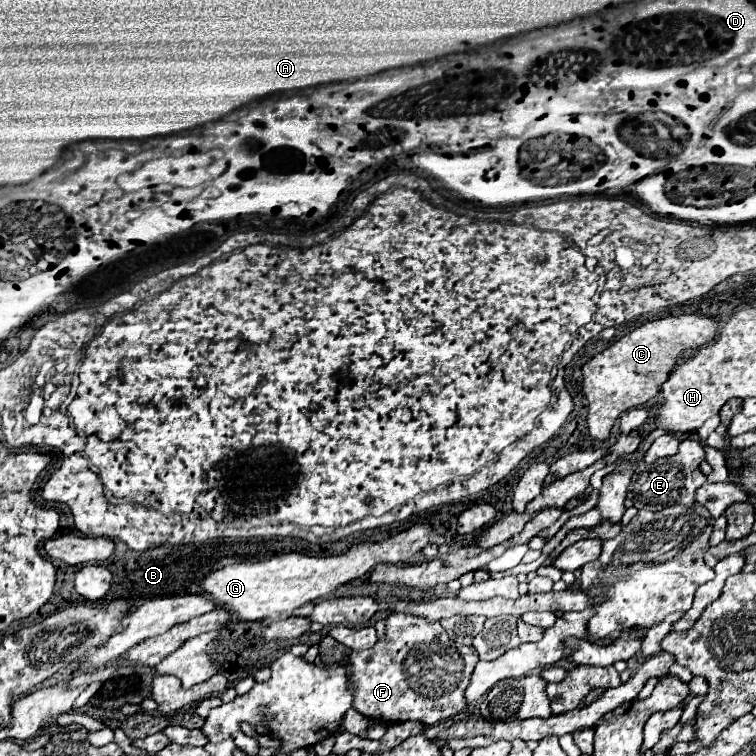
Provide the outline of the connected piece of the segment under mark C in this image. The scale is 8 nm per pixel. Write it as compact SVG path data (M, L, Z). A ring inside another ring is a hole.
M678 315L644 323L620 341L612 343L606 351L592 357L584 367L582 391L588 399L588 431L592 439L606 441L614 421L628 409L644 405L652 399L684 349L700 347L714 337L716 321L708 315Z

